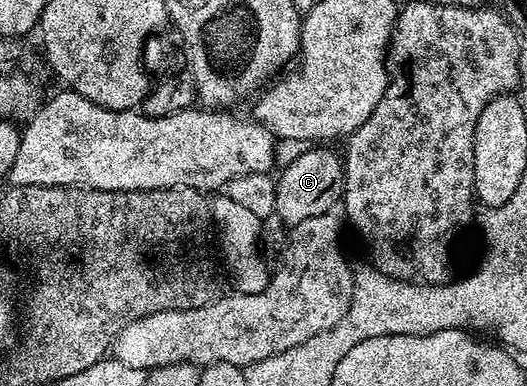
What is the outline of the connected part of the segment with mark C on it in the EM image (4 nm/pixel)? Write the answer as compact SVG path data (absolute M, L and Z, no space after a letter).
M312 145L296 155L276 179L276 216L285 225L307 221L309 217L327 215L341 202L344 194L344 162L328 145Z

